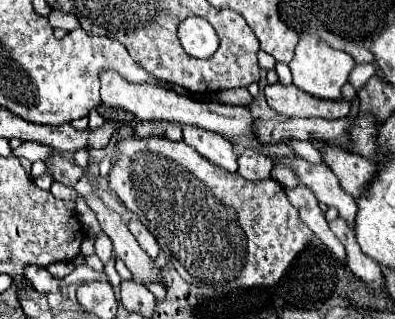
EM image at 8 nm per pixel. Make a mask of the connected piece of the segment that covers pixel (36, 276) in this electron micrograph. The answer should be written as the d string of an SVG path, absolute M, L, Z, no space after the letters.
M26 266L24 274L26 274L26 278L30 280L30 284L32 284L40 294L60 292L60 280L56 280L48 270L38 268L38 266Z

